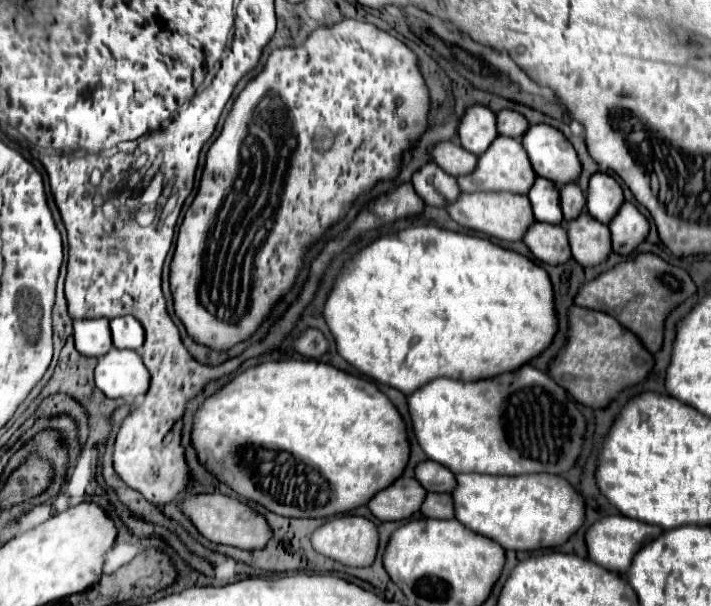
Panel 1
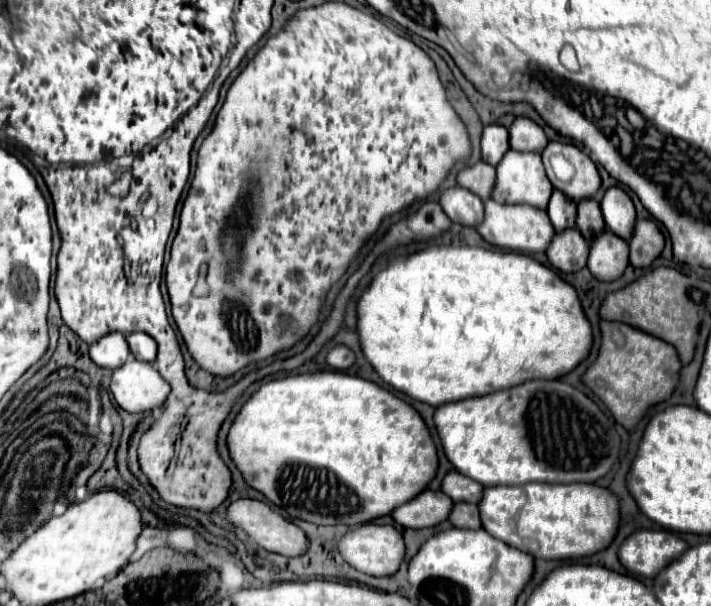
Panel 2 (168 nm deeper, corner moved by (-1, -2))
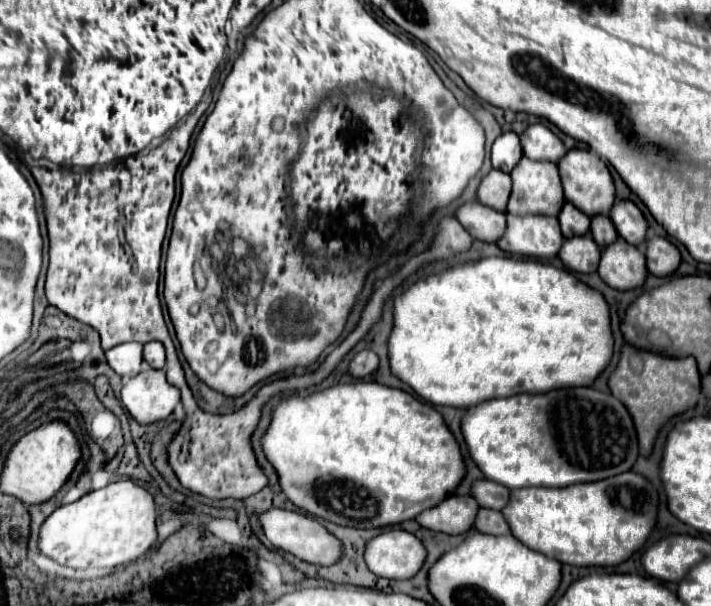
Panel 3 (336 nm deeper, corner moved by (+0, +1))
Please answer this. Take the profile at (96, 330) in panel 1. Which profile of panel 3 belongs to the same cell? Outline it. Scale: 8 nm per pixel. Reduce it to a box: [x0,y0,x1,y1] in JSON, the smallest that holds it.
[105,342,143,376]

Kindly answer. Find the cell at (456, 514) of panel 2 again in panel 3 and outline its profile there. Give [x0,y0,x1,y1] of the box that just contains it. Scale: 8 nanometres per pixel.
[475,510,511,534]

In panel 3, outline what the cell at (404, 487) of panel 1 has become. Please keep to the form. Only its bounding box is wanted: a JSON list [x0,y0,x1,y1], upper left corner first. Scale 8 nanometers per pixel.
[417,496,479,534]

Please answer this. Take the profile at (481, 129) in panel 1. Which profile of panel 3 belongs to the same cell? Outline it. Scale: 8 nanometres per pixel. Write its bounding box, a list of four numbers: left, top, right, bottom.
[491,132,523,174]

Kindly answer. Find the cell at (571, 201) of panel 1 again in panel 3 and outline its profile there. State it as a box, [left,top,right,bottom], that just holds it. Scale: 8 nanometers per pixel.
[591,216,619,248]

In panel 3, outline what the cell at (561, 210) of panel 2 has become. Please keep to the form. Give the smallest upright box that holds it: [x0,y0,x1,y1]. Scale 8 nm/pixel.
[559,202,591,238]

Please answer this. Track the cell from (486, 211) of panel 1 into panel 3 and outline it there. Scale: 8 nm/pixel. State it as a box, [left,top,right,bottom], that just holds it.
[497,216,563,258]

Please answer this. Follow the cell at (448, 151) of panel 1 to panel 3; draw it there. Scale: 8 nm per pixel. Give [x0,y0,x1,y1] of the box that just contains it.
[479,170,511,212]

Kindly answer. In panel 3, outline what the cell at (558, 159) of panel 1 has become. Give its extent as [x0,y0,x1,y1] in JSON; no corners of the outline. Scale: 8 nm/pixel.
[559,150,615,216]

